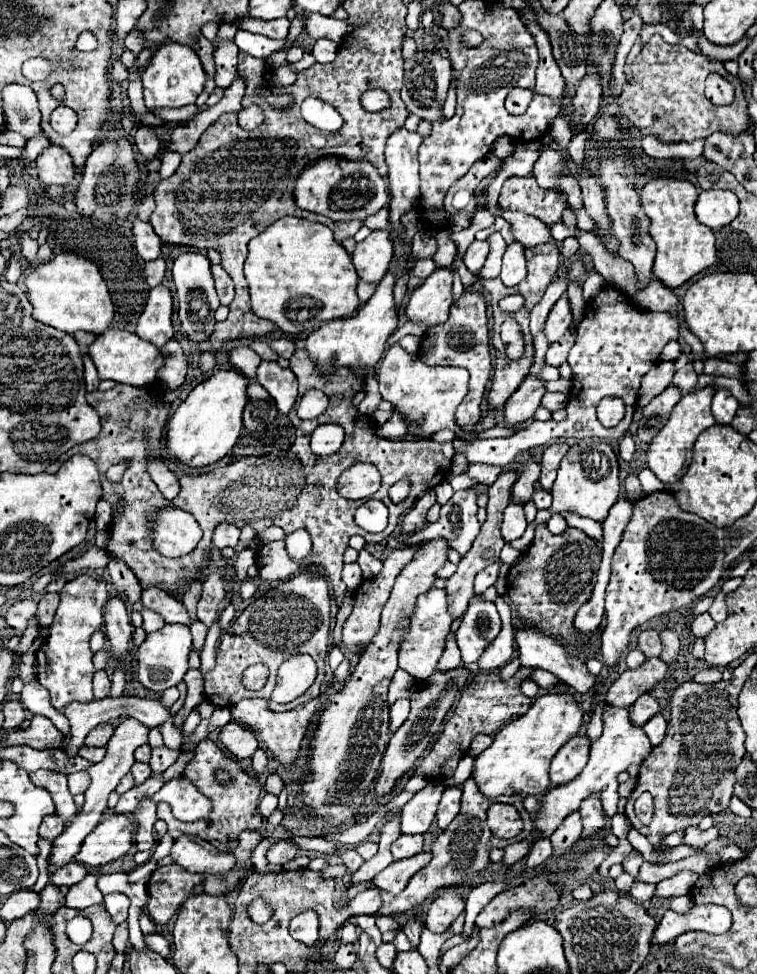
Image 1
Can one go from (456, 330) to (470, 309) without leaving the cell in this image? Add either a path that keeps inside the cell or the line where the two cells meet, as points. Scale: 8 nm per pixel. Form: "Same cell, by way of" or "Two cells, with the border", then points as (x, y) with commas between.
Same cell, by way of (463, 329)

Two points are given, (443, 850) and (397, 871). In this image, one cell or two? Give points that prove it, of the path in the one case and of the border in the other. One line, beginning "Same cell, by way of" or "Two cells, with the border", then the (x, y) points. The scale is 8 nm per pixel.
Two cells, with the border (381, 891), (385, 890), (395, 895), (401, 894), (402, 890), (406, 888), (408, 882), (412, 879), (412, 876), (430, 863), (433, 856), (431, 851)

